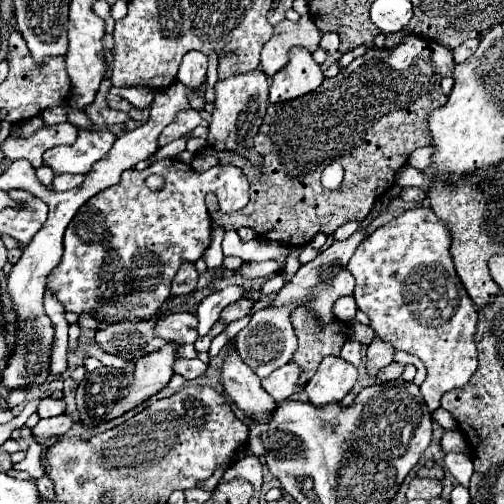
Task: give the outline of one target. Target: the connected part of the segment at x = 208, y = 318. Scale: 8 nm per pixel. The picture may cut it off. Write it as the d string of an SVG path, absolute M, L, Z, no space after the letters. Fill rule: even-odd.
M231 285L231 287L225 287L221 291L215 291L213 295L205 297L199 307L197 307L197 319L199 319L199 327L197 327L197 333L199 335L207 335L211 331L211 327L219 321L221 317L221 311L231 305L233 301L237 301L239 297L243 297L243 287L237 287L237 285Z

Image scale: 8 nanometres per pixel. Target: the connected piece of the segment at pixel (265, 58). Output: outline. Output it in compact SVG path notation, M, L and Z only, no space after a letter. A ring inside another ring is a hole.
M301 15L297 23L283 19L275 25L273 37L267 41L261 53L261 71L267 77L273 77L279 69L289 63L289 49L303 47L309 53L315 53L319 47L319 31L309 15Z

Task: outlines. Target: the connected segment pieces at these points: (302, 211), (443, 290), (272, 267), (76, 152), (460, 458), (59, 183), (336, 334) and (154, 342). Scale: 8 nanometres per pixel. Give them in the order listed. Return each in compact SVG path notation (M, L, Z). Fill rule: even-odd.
M405 37L405 41L391 51L367 51L365 55L353 59L349 67L341 69L339 75L325 79L323 85L315 89L315 93L307 93L307 97L269 105L263 125L255 137L255 149L263 157L263 169L253 167L237 153L215 153L211 147L197 153L191 163L197 173L215 165L235 165L249 179L251 203L235 213L215 211L211 215L213 223L225 231L249 227L259 237L281 241L289 247L303 247L317 233L333 235L337 227L349 221L361 223L373 209L375 199L395 183L395 175L407 163L409 155L419 147L431 145L427 117L433 109L447 103L447 95L443 95L439 85L445 77L453 75L453 69L455 63L449 49L443 49L443 45L435 45L423 37ZM331 161L339 161L345 167L345 177L337 191L327 191L321 185L321 171Z
M419 205L401 213L387 225L379 227L357 247L357 251L349 259L349 271L357 281L353 297L357 301L357 307L371 319L373 331L397 349L419 357L427 367L427 379L421 385L421 393L431 413L435 413L441 407L443 393L463 387L477 371L477 349L473 341L477 325L477 307L457 277L453 259L449 255L449 247L449 227L429 207Z
M265 261L265 263L244 262L239 269L239 275L247 277L247 279L259 279L259 277L269 277L275 271L277 271L275 261Z
M79 129L73 145L49 149L43 155L43 163L53 167L55 175L61 173L89 173L95 161L99 161L115 143L115 135L103 129Z
M447 453L445 465L453 473L460 485L469 486L471 476L473 475L473 463L471 463L469 455L465 455L465 453Z
M61 175L61 177L53 179L55 191L69 191L75 185L81 185L81 183L83 183L83 175Z
M297 307L291 313L291 323L299 339L299 347L291 361L301 367L299 391L303 391L327 355L339 357L341 347L349 341L349 323L335 321L321 325L319 315L307 307Z
M159 319L135 321L135 323L121 321L115 325L109 325L107 329L97 331L95 341L105 353L115 353L115 355L121 355L125 361L135 361L167 345L165 339L153 333L153 327L157 325L157 321Z

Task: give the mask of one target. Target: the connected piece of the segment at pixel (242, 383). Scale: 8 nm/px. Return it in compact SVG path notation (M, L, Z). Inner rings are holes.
M233 347L223 363L221 379L225 393L235 401L235 405L247 419L259 423L271 419L273 411L277 409L277 401L269 393L265 393L261 379L255 377L255 373L239 359Z

